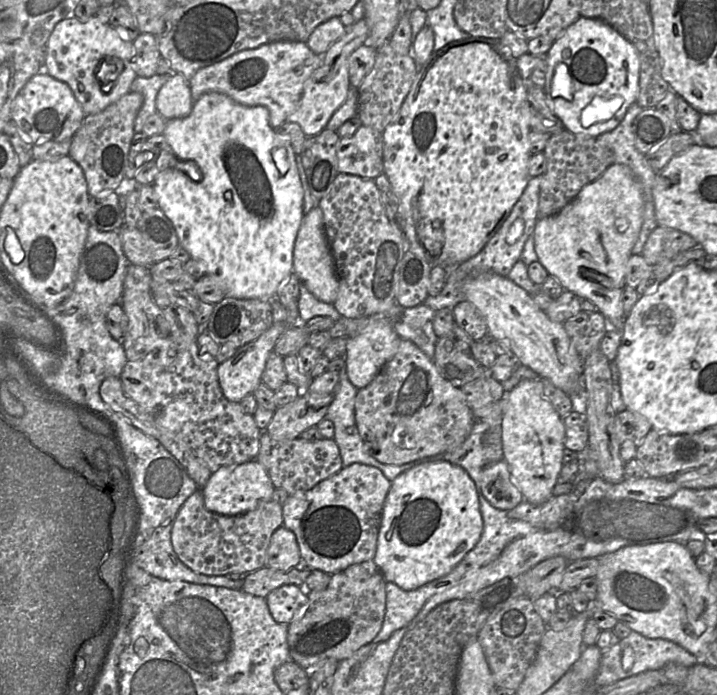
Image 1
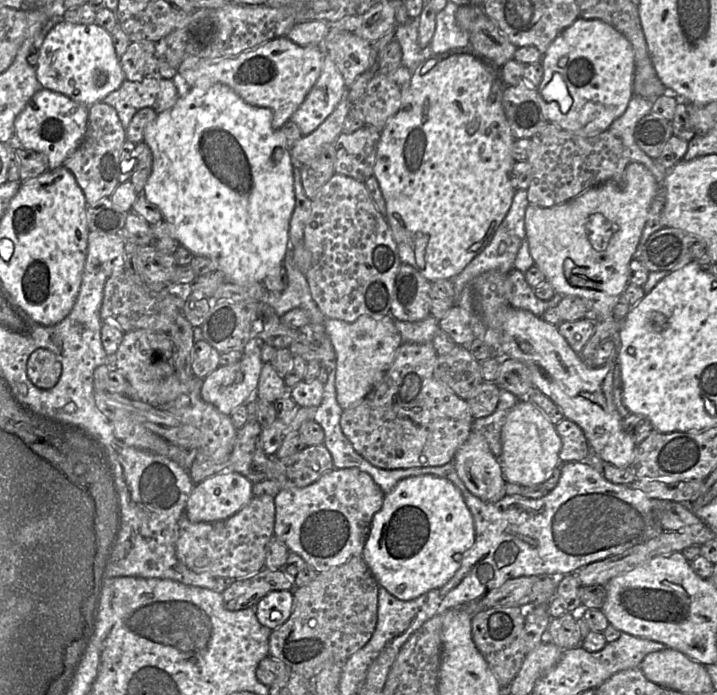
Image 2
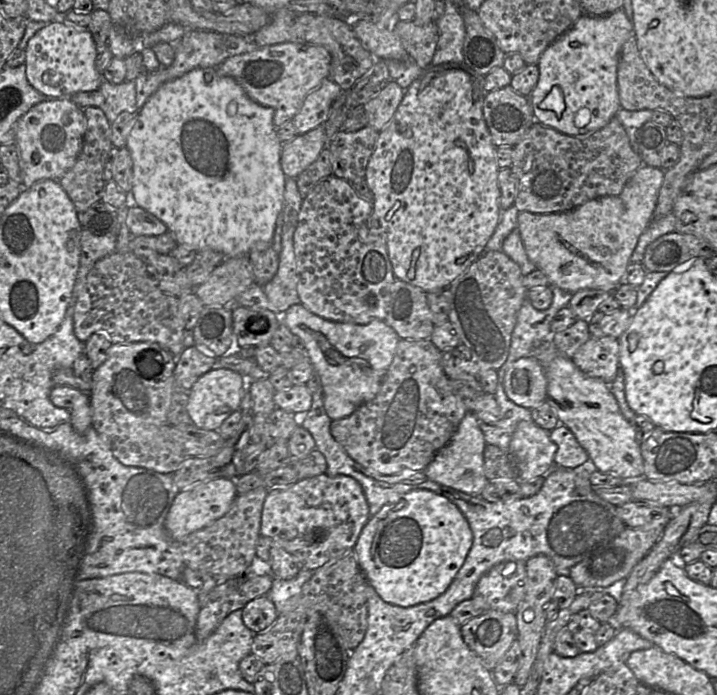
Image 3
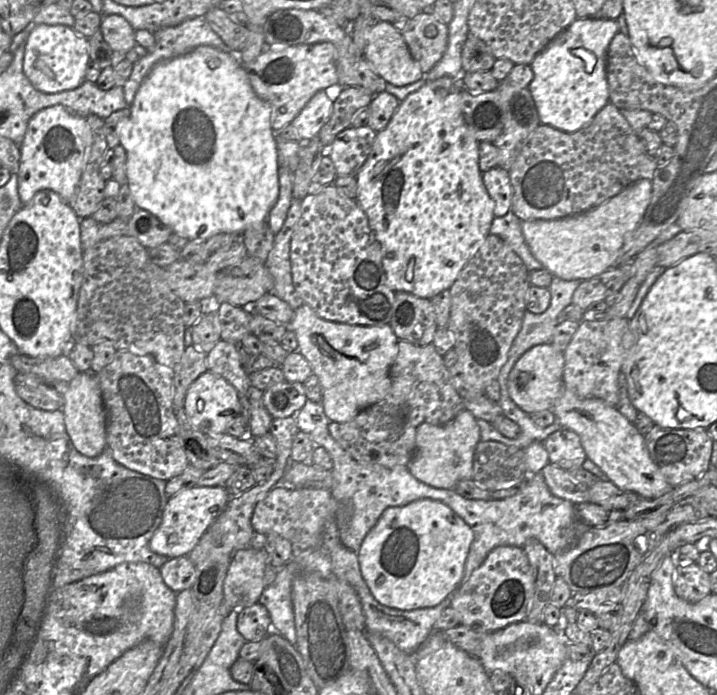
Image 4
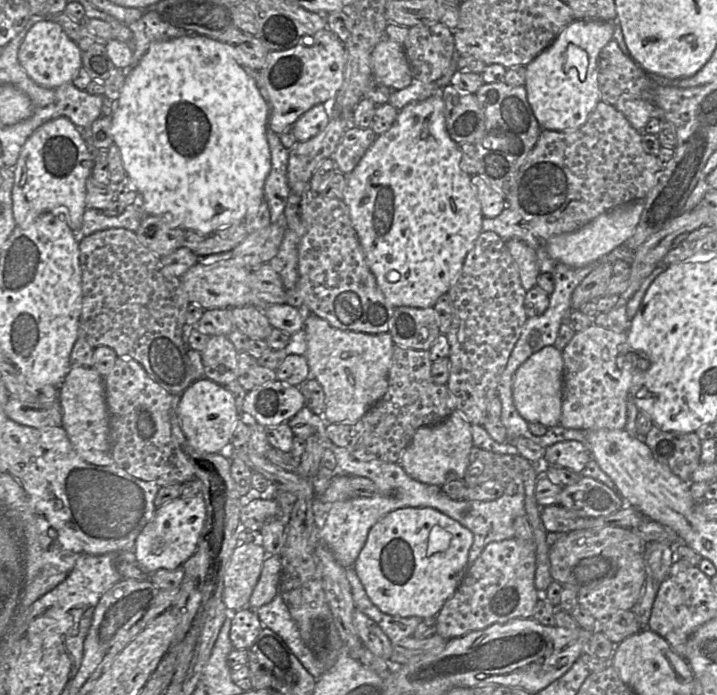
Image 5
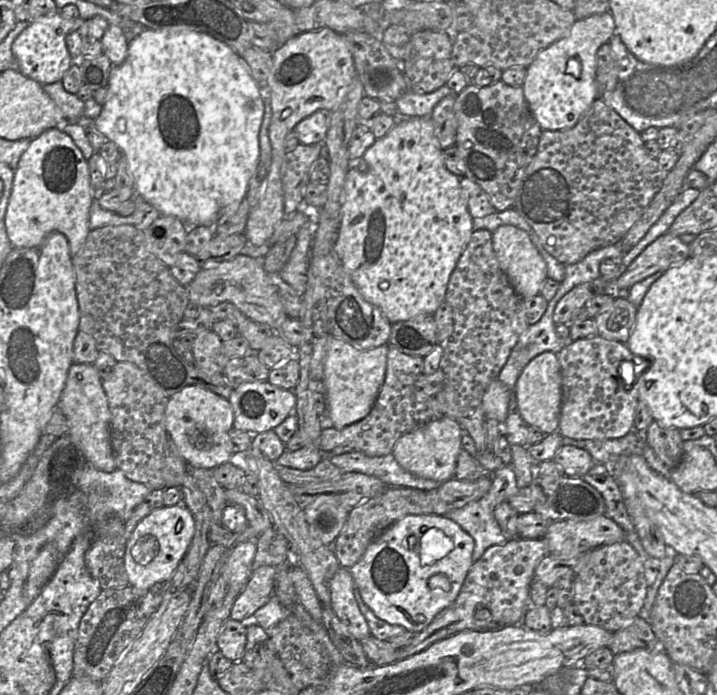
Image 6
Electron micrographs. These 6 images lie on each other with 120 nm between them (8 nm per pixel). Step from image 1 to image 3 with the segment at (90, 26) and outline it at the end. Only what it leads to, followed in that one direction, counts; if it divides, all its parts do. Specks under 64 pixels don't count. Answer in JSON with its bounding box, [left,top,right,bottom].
[25,19,103,99]

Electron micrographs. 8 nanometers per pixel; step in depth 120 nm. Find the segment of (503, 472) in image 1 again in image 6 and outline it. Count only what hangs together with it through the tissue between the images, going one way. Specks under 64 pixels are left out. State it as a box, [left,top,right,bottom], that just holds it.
[393,417,463,483]

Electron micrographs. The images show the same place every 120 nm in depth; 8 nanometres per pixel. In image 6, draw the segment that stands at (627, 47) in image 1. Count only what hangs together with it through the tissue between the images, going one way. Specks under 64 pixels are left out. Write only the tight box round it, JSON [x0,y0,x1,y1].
[522,12,616,130]

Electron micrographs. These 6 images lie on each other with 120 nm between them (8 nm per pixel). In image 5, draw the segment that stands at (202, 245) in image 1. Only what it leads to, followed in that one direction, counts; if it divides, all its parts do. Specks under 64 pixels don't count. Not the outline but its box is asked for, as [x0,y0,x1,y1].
[111,35,271,237]

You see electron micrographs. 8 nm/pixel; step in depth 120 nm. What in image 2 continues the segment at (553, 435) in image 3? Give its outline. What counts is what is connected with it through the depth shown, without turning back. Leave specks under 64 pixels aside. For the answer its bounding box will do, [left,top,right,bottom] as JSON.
[555,418,590,463]

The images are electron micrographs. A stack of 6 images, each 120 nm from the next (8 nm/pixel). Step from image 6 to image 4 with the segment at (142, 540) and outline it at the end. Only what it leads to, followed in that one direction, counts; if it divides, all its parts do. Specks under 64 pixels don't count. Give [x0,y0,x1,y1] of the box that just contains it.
[149,486,230,559]

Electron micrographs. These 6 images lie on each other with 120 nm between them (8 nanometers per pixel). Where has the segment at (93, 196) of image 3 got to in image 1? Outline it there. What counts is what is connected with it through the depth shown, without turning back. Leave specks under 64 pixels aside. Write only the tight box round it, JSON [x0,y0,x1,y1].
[68,93,143,196]

